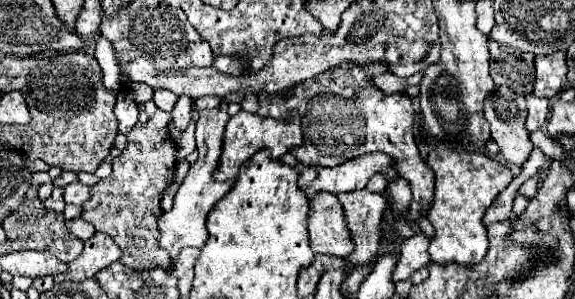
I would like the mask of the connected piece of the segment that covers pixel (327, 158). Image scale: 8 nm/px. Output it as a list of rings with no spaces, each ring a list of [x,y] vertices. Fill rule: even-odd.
[[[338,64],[302,84],[292,88],[292,94],[258,94],[258,116],[268,116],[274,120],[288,120],[294,110],[302,120],[304,144],[294,146],[290,154],[298,158],[304,166],[338,166],[346,158],[354,158],[368,152],[386,152],[394,158],[394,170],[398,176],[406,178],[412,186],[412,206],[410,222],[414,224],[420,210],[428,210],[434,194],[434,172],[420,158],[414,140],[414,104],[406,92],[384,94],[374,88],[374,76],[388,72],[386,64]]]

